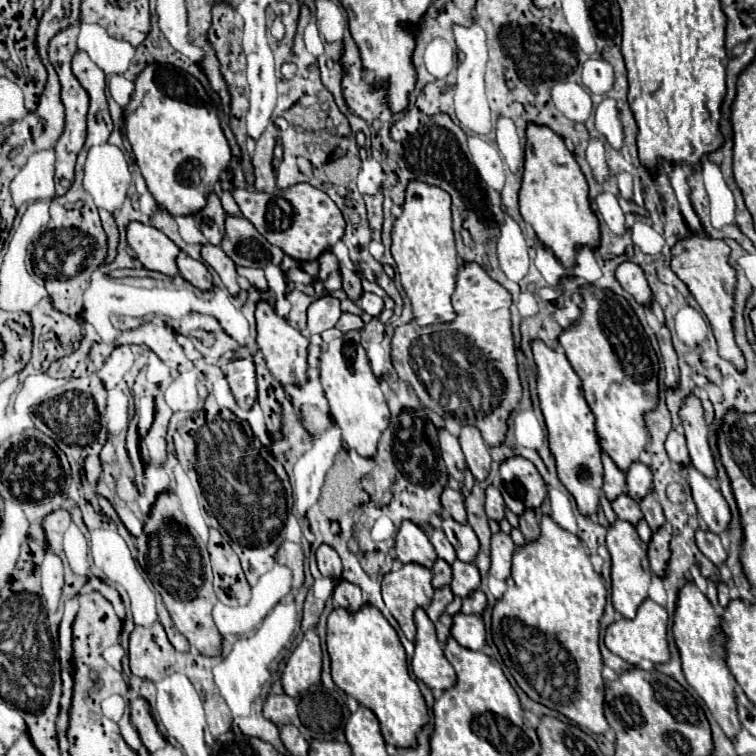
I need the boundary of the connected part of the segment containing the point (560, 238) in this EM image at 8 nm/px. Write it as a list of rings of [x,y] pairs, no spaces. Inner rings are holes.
[[[528,125],[524,177],[520,189],[520,213],[532,225],[540,243],[554,253],[564,267],[576,265],[576,251],[580,247],[598,249],[600,223],[588,201],[588,183],[580,171],[574,155],[566,149],[560,135],[544,125]]]

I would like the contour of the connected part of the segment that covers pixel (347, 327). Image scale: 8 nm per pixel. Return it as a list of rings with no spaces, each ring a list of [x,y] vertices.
[[[342,313],[342,317],[338,319],[336,327],[338,327],[340,331],[362,331],[364,323],[362,323],[362,319],[360,319],[358,315],[352,315],[352,313]]]

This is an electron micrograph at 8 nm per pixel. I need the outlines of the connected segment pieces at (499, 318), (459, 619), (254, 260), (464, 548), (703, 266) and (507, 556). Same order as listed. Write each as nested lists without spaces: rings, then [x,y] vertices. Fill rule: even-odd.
[[[462,265],[458,271],[456,289],[452,295],[452,305],[458,313],[458,317],[452,323],[420,327],[414,321],[410,321],[410,323],[398,327],[392,337],[392,365],[394,365],[400,379],[410,381],[418,399],[422,401],[422,405],[426,405],[434,411],[450,413],[460,425],[478,427],[484,441],[490,447],[498,447],[506,437],[506,429],[508,429],[506,421],[508,421],[510,413],[518,407],[520,397],[522,397],[522,385],[520,385],[518,363],[516,363],[516,349],[514,349],[514,335],[512,335],[512,321],[510,321],[512,299],[510,299],[510,293],[500,283],[490,279],[490,275],[480,265]],[[488,365],[494,365],[494,369],[498,371],[498,375],[494,373],[494,377],[492,377],[492,387],[488,385],[490,393],[494,389],[498,389],[498,395],[492,393],[490,399],[484,397],[480,387],[476,387],[478,371],[484,371],[484,375],[490,383]]]
[[[456,615],[452,637],[466,649],[480,651],[486,645],[486,629],[480,615]]]
[[[230,217],[226,221],[226,235],[222,241],[222,251],[242,267],[260,267],[264,269],[268,263],[282,263],[282,249],[272,247],[264,237],[256,231],[256,227],[246,217]]]
[[[446,515],[444,521],[442,521],[442,529],[444,529],[448,541],[454,545],[458,559],[464,561],[464,563],[474,563],[478,549],[480,549],[480,543],[478,543],[478,537],[472,531],[472,527],[460,525],[460,523],[452,521],[452,517]]]
[[[690,235],[688,241],[680,241],[676,249],[672,249],[672,271],[686,283],[694,299],[698,301],[700,309],[704,311],[714,337],[718,341],[718,353],[720,357],[728,359],[740,373],[746,371],[746,361],[742,351],[738,349],[734,341],[734,329],[732,329],[732,317],[734,317],[734,289],[736,289],[736,271],[728,263],[730,247],[724,241],[714,241],[710,237]]]
[[[496,533],[492,535],[492,567],[490,567],[490,575],[494,575],[496,579],[506,581],[512,573],[512,555],[514,555],[516,545],[512,543],[510,535],[506,533]]]

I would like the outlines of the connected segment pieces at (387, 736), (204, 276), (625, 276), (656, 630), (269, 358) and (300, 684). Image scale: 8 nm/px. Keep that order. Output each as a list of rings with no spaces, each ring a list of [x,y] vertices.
[[[370,605],[360,609],[360,613],[344,613],[344,609],[334,609],[328,617],[326,645],[334,683],[378,717],[384,741],[388,745],[398,749],[414,749],[418,745],[418,733],[428,723],[428,707],[416,681],[408,673],[406,653],[396,629],[376,607]]]
[[[180,253],[178,255],[178,269],[180,269],[180,275],[186,281],[190,281],[194,287],[198,287],[202,291],[210,291],[212,289],[212,275],[210,275],[210,271],[206,269],[204,263],[192,259],[186,253]]]
[[[626,261],[624,265],[620,265],[616,269],[616,279],[622,285],[622,289],[628,291],[642,307],[648,309],[652,305],[652,291],[650,291],[650,287],[646,283],[644,271],[638,265]]]
[[[646,599],[638,609],[636,619],[620,619],[606,629],[604,643],[612,653],[620,655],[624,661],[628,661],[632,665],[638,665],[642,659],[648,659],[654,665],[668,663],[670,649],[668,649],[668,613],[666,613],[666,609],[658,603],[654,603],[652,599]]]
[[[258,303],[256,309],[256,321],[258,321],[258,347],[266,359],[266,367],[272,373],[272,377],[282,385],[304,385],[308,381],[308,339],[296,329],[290,327],[290,323],[276,315],[276,311],[266,303]]]
[[[308,629],[304,633],[302,643],[290,655],[286,669],[282,673],[284,693],[296,697],[298,693],[310,689],[320,683],[322,673],[322,649],[316,635],[316,629]]]

